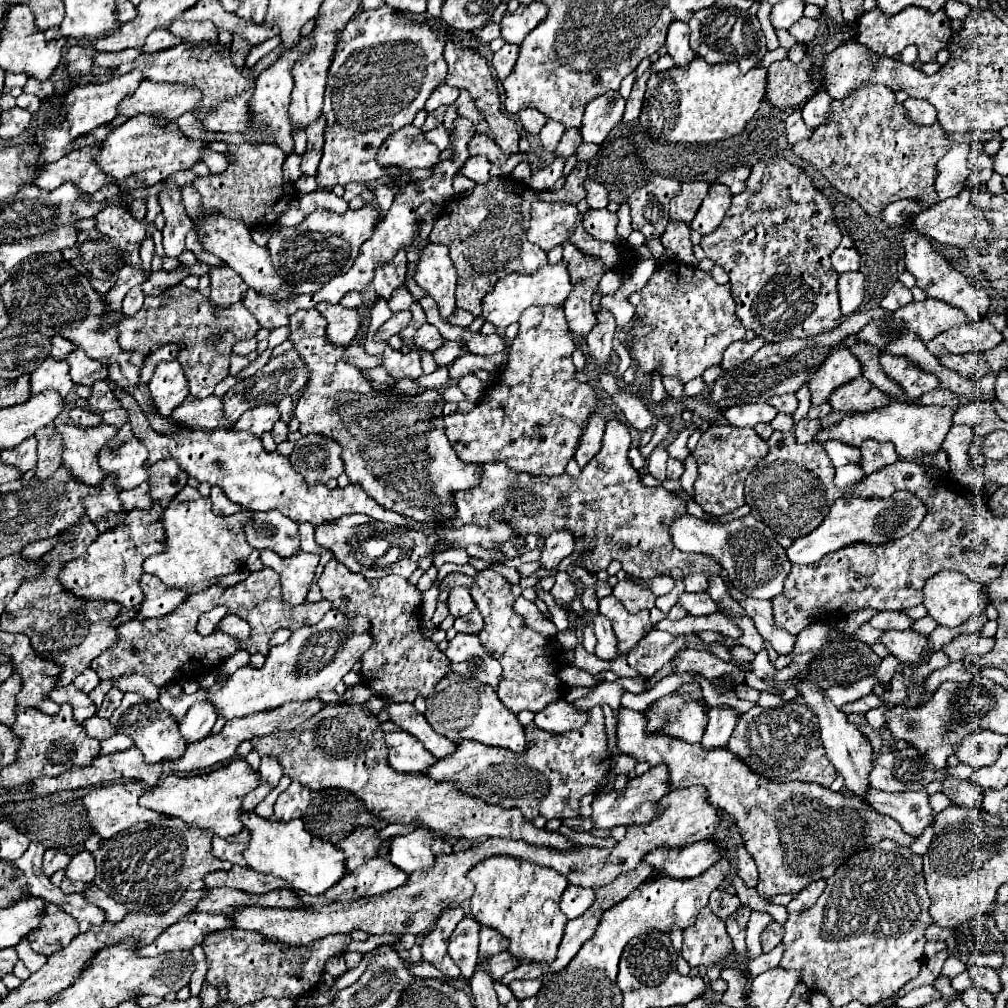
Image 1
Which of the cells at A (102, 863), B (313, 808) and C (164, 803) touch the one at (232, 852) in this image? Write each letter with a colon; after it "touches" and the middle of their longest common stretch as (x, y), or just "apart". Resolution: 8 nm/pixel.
A: touches (216, 856)
B: apart
C: touches (229, 835)

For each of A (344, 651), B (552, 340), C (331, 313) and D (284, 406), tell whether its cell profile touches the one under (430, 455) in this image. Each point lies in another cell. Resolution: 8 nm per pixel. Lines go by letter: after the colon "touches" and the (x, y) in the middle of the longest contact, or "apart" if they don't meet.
A: apart
B: touches (453, 447)
C: touches (326, 329)
D: touches (294, 407)

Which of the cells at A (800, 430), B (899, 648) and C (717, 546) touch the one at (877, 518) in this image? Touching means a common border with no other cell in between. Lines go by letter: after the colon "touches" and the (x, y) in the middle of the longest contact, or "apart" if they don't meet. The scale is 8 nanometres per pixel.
A: apart
B: apart
C: touches (788, 558)

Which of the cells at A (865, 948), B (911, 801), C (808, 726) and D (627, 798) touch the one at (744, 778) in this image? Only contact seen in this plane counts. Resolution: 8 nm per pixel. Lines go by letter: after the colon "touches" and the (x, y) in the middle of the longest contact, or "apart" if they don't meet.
A: touches (865, 848)
B: touches (891, 818)
C: touches (770, 778)
D: touches (667, 771)

